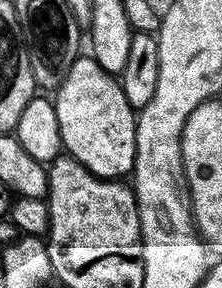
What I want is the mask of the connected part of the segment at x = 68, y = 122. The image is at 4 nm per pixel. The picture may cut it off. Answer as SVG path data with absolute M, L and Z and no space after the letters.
M81 55L55 89L56 121L60 124L63 147L72 151L71 159L96 176L124 178L136 166L138 112L126 98L123 87L112 80L115 79L91 55Z

